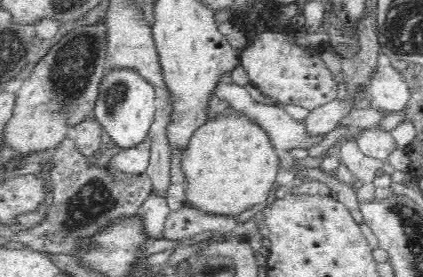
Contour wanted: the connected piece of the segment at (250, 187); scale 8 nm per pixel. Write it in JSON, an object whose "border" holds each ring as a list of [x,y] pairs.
{"border":[[[236,114],[211,118],[199,123],[191,132],[187,142],[180,148],[179,174],[183,178],[183,200],[191,210],[207,215],[235,215],[251,208],[253,205],[265,202],[268,192],[273,188],[276,174],[279,171],[275,149],[257,124],[251,123],[246,117]]]}

